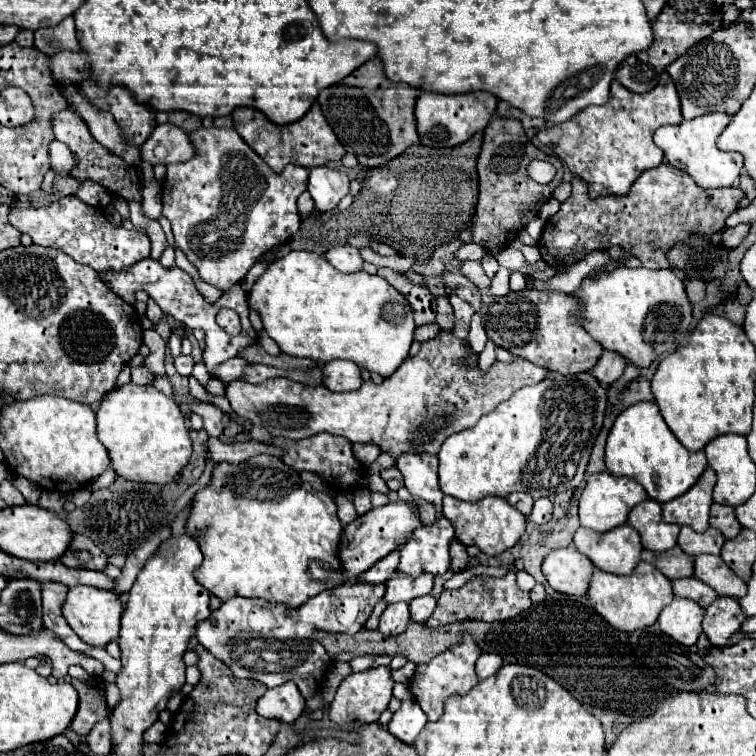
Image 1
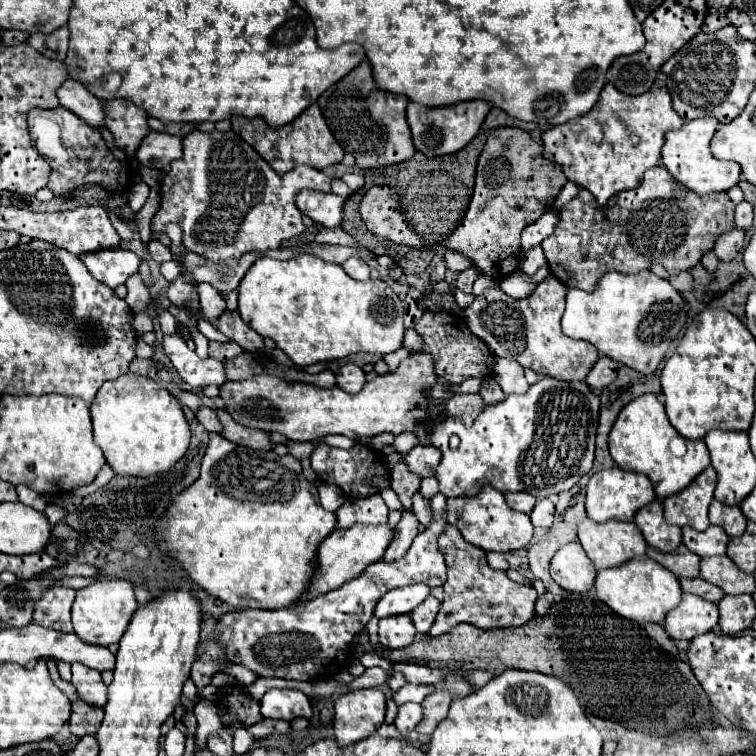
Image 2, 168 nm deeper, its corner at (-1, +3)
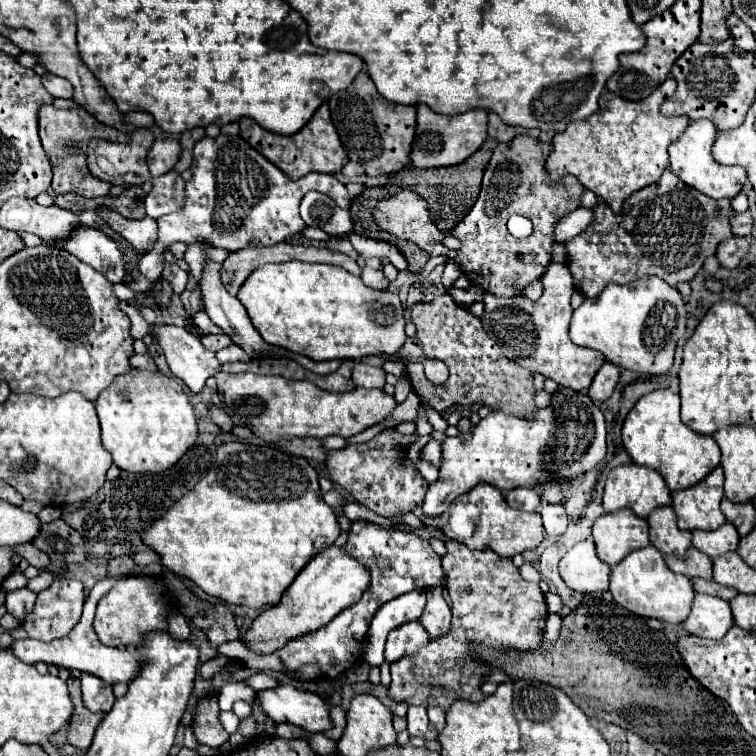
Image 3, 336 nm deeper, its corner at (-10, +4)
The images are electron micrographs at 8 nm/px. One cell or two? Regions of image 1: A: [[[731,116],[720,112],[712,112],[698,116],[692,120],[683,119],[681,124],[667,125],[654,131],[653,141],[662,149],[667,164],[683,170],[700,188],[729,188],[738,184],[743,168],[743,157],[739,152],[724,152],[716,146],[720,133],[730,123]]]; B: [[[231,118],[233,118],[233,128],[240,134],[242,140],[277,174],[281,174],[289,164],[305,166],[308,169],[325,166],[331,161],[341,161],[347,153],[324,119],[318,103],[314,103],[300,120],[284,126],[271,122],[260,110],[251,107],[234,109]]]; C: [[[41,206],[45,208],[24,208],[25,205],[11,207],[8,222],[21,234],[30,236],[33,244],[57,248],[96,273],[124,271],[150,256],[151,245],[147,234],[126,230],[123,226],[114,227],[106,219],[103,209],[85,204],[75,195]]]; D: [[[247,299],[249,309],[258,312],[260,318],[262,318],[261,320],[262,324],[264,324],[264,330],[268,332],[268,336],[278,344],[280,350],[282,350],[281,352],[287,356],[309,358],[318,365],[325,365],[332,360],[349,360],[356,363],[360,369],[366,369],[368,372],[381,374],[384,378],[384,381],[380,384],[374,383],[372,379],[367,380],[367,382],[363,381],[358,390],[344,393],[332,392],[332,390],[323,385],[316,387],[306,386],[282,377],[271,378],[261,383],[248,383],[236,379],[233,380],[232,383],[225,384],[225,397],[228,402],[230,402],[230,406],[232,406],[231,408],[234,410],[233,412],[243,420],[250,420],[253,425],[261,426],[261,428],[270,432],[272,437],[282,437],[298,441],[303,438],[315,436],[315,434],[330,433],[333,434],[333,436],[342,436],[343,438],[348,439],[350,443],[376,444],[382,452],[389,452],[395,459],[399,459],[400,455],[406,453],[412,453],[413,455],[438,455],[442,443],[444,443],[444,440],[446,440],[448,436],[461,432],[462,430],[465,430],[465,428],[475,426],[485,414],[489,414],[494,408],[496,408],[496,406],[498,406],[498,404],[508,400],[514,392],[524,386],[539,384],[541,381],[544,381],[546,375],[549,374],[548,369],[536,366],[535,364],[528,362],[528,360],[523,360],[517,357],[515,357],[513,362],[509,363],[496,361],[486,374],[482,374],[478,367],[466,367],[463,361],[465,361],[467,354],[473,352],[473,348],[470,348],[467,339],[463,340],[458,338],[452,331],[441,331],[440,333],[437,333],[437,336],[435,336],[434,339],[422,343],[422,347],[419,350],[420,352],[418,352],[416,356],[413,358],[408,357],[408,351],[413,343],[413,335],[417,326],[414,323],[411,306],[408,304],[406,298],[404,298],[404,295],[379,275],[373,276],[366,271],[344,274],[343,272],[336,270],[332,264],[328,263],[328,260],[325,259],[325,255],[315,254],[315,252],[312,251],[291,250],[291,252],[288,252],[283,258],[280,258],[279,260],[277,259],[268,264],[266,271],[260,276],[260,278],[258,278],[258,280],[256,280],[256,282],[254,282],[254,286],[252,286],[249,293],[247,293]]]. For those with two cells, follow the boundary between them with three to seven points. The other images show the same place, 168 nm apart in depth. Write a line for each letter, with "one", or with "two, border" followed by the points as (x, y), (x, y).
A: one
B: one
C: one
D: two, border (407, 357), (391, 374), (384, 378)

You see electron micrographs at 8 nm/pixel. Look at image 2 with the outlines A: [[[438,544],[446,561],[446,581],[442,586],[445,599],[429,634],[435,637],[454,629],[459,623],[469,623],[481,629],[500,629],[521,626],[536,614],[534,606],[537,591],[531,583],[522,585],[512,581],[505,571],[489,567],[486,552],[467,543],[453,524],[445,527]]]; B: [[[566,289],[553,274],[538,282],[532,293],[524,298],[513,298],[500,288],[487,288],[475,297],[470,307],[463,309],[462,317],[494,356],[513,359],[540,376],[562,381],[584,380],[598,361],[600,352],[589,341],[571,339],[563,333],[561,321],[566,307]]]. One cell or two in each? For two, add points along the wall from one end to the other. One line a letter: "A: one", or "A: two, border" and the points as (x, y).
A: one
B: one

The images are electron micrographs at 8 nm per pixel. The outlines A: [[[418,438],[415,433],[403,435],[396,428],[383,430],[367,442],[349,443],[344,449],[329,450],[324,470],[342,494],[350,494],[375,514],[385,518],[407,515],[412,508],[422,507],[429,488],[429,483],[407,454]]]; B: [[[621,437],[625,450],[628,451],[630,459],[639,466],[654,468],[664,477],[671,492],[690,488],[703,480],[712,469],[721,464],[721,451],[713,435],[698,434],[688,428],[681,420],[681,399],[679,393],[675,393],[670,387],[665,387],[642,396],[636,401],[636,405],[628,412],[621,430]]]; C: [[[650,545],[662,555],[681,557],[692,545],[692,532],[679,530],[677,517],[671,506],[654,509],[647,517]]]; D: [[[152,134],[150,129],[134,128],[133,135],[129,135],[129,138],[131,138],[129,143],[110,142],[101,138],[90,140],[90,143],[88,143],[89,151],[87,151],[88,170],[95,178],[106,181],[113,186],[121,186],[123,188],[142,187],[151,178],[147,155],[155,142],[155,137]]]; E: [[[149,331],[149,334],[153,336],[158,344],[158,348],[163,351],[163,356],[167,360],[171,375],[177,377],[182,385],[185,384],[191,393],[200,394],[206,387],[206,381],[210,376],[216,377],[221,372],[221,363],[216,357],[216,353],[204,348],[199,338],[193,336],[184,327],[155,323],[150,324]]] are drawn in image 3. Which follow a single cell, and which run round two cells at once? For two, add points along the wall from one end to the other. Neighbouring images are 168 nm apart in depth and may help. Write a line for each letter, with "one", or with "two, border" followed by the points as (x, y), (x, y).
A: one
B: one
C: one
D: one
E: one

